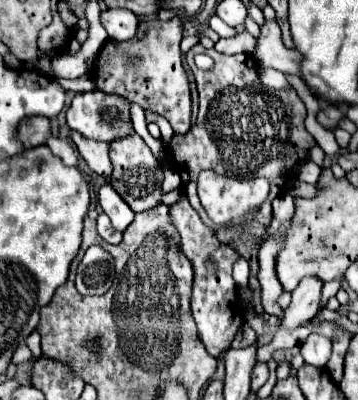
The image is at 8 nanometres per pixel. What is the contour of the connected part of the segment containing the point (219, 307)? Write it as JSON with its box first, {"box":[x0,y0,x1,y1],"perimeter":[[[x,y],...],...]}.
{"box":[170,199,242,357],"perimeter":[[[180,199],[170,209],[172,209],[172,223],[176,225],[176,229],[180,231],[180,237],[182,237],[182,251],[190,259],[194,273],[196,273],[190,305],[192,305],[194,321],[198,325],[200,339],[214,357],[222,357],[230,349],[230,343],[232,343],[236,331],[242,327],[242,317],[234,315],[234,311],[232,311],[232,307],[238,301],[236,285],[232,279],[232,263],[238,257],[238,253],[234,249],[230,249],[228,245],[222,245],[214,237],[214,231],[208,229],[200,221],[200,215],[192,209],[188,199]]]}

